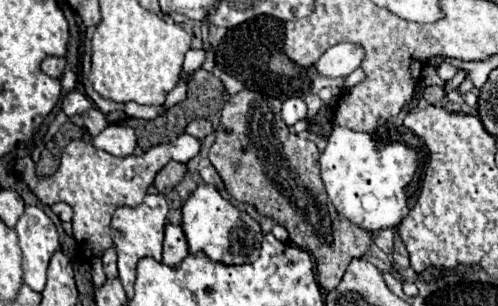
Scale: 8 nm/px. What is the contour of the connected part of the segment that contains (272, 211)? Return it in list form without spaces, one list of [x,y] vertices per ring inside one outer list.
[[[248,88],[234,94],[222,110],[222,122],[210,148],[210,162],[236,202],[246,202],[282,224],[290,234],[290,242],[310,252],[316,262],[318,284],[324,290],[332,290],[340,282],[348,260],[352,256],[362,258],[372,238],[336,214],[320,178],[316,144],[292,134],[280,118],[280,108],[282,102],[278,98]]]

